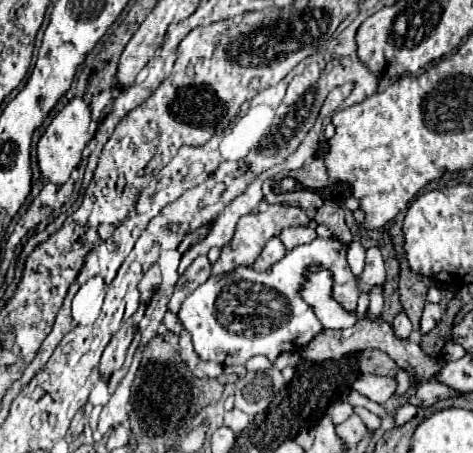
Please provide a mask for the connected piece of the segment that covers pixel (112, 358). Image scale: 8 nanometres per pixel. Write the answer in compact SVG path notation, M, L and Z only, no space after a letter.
M126 319L120 325L120 329L116 331L116 335L110 339L108 347L104 349L104 355L100 361L100 373L110 375L122 367L124 357L126 357L126 349L130 347L134 333L136 333L136 323L132 323L132 319Z

